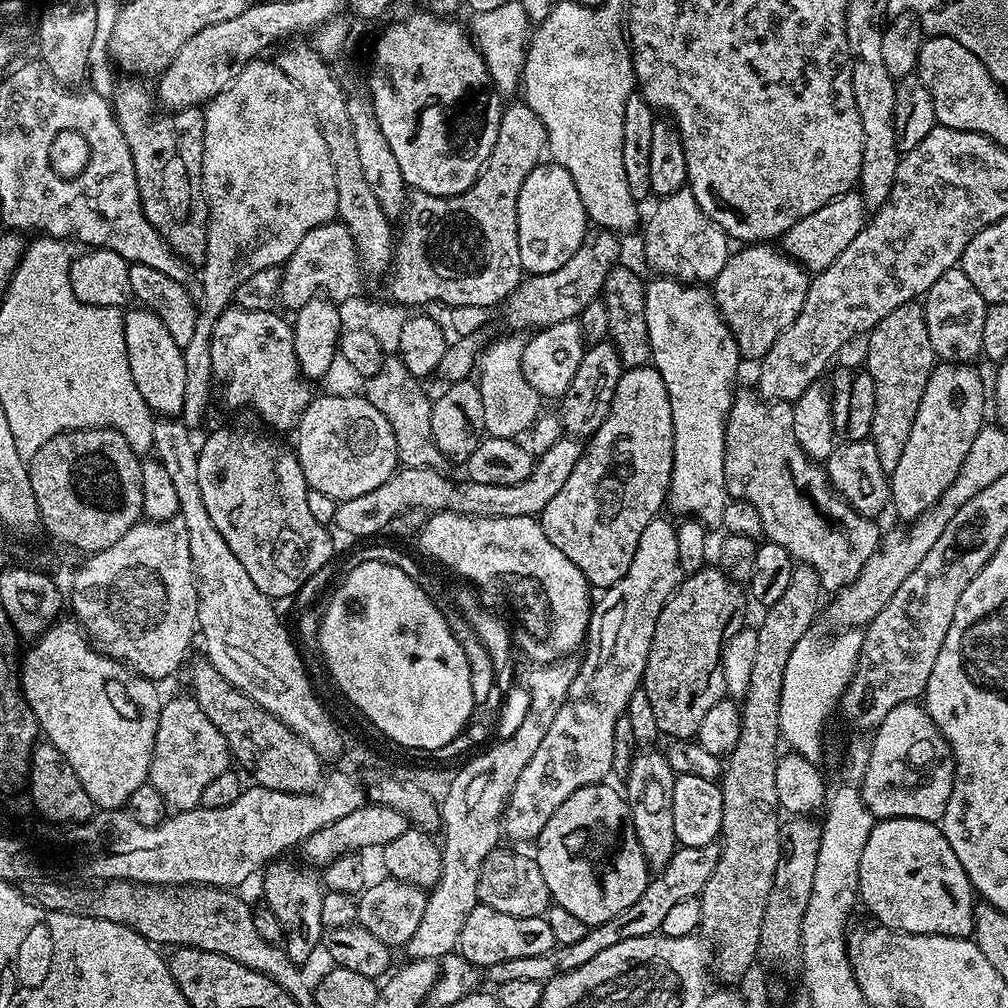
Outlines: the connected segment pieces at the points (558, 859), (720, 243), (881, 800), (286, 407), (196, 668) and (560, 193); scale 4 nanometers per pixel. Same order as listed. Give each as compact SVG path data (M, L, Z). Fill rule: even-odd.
M608 782L574 790L574 794L570 794L570 798L566 798L566 802L562 802L554 814L550 814L550 822L542 826L542 834L534 841L534 848L534 859L552 894L553 903L569 910L570 914L586 922L589 927L608 922L632 906L642 896L650 879L650 869L632 825L628 801L621 793L619 796Z
M685 187L682 190L678 190L674 194L670 194L669 196L659 197L655 203L656 209L649 214L648 225L644 228L644 260L650 267L653 268L654 271L656 271L653 273L659 274L664 278L683 280L685 284L699 284L701 286L707 285L709 282L715 280L718 274L722 274L722 266L726 266L726 262L728 261L728 257L730 255L730 247L728 248L728 244L730 245L730 238L720 229L719 226L716 225L716 223L712 221L712 219L710 219L710 217L704 213L702 206L698 206L698 202L694 198L692 191Z
M923 703L894 706L874 729L873 736L876 737L872 740L872 749L867 749L862 769L864 777L858 780L861 798L872 815L882 820L901 816L939 822L946 802L950 802L956 763L946 738L934 726Z
M235 306L226 307L221 311L212 331L212 374L217 381L224 383L224 400L232 408L244 408L252 404L252 408L269 424L269 429L277 433L295 429L306 406L314 399L309 381L300 371L300 363L294 350L294 334L292 324L284 321L276 310L259 312L244 311Z
M207 658L194 660L191 661L191 691L198 706L202 706L202 714L206 714L206 718L210 718L210 722L214 722L214 726L218 726L218 730L226 738L231 759L235 763L237 760L241 764L239 767L245 773L248 771L261 788L283 792L316 791L322 783L320 755L301 736L294 734L290 726L286 726L274 714L262 710L262 706L255 704L230 682L226 682L226 678L218 674L218 670Z
M541 162L534 170L530 170L530 174L526 174L526 182L522 182L522 194L518 194L518 250L520 266L525 273L537 276L558 270L558 266L569 260L570 254L584 245L589 232L590 221L582 206L582 198L578 198L578 186L574 186L574 178L570 178L562 166Z

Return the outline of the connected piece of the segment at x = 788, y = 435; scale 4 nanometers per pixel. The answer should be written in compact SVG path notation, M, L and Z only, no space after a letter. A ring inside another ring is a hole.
M737 391L735 395L733 395L732 409L728 415L728 421L724 423L726 426L724 484L728 487L729 497L734 500L750 502L750 506L754 506L754 510L758 510L758 514L762 514L764 536L767 537L771 543L785 548L792 556L793 561L814 566L814 570L818 570L818 578L822 582L825 593L835 594L839 592L841 588L845 588L850 582L854 582L854 578L858 578L858 574L862 574L862 566L866 566L866 562L876 553L876 549L880 547L882 528L876 525L877 521L873 519L873 517L858 514L838 493L833 492L832 485L828 483L827 471L825 471L817 461L812 460L811 457L806 455L800 448L799 442L794 436L793 405L788 402L769 402L757 395L755 391L752 392Z

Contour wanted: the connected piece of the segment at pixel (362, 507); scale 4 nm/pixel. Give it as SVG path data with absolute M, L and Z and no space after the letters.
M567 434L546 454L535 457L530 474L522 482L510 486L490 486L486 482L474 482L467 478L461 484L455 484L439 468L401 467L382 486L370 490L370 494L361 494L358 498L341 500L336 505L334 528L337 533L345 532L348 536L376 536L390 526L393 518L398 518L406 510L420 508L426 513L456 512L459 516L477 516L478 518L526 518L539 517L550 498L562 490L566 478L578 466L578 458L583 454L585 445L579 439Z

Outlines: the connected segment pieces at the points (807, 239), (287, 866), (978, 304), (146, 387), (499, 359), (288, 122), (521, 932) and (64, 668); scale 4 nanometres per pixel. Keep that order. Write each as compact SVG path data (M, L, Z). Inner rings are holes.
M853 190L826 202L822 210L814 210L814 214L806 214L806 218L794 222L794 226L790 226L790 230L783 234L782 248L792 259L804 265L809 273L815 274L826 270L826 266L830 266L830 262L834 262L834 258L838 258L838 254L842 254L842 250L854 242L854 238L858 238L865 223L864 197L859 191Z
M276 858L263 869L264 876L264 900L263 903L274 914L278 914L278 922L282 922L284 931L283 947L288 953L288 957L295 964L304 966L312 956L312 951L322 944L322 937L326 929L322 922L322 898L325 894L325 887L321 877L316 876L311 867L303 863L291 864L288 858Z
M959 266L946 270L946 274L942 274L942 278L938 278L938 282L924 293L922 303L930 346L934 346L941 361L968 364L975 361L972 360L975 356L981 355L982 326L986 322L988 304Z
M143 306L135 307L129 307L124 314L126 354L130 358L130 374L134 374L134 386L138 386L138 394L146 398L146 406L150 406L157 417L179 417L182 398L186 398L184 349L174 342L174 338L170 338L158 314Z
M508 334L485 347L478 357L478 383L484 403L484 431L488 436L507 440L523 437L542 411L542 398L538 390L526 382L522 374L522 350L526 343L520 334ZM480 372L480 376L479 376Z
M257 58L247 64L242 74L203 109L202 182L208 203L208 245L198 279L201 289L207 292L208 288L207 299L214 301L235 297L238 286L250 274L283 265L310 230L336 216L334 166L330 166L330 150L322 139L322 130L318 130L316 116L298 85L282 74L275 63L266 61Z
M477 903L476 908L470 910L470 918L466 918L466 926L462 926L458 952L476 968L486 970L510 958L531 958L533 954L546 954L556 945L554 930L550 930L544 916L514 918L510 914L502 914L502 910Z
M57 619L27 645L28 653L25 656L23 653L18 664L20 690L32 708L39 731L43 735L45 732L47 743L56 747L62 758L74 766L74 774L78 774L78 782L82 782L86 794L90 794L93 805L100 810L120 810L127 805L130 794L134 794L138 786L148 783L162 695L153 681L97 652L75 619L64 619Z

